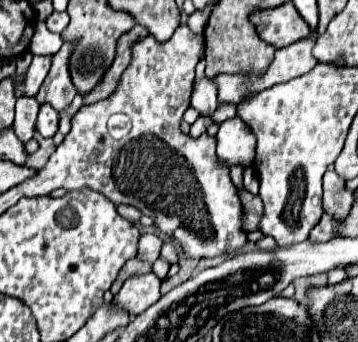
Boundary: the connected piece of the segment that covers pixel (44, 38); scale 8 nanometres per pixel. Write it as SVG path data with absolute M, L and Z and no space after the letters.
M40 20L36 24L36 32L34 32L34 38L30 42L30 52L32 54L56 54L62 46L62 36L58 34L52 34L48 28L46 28L46 22Z

